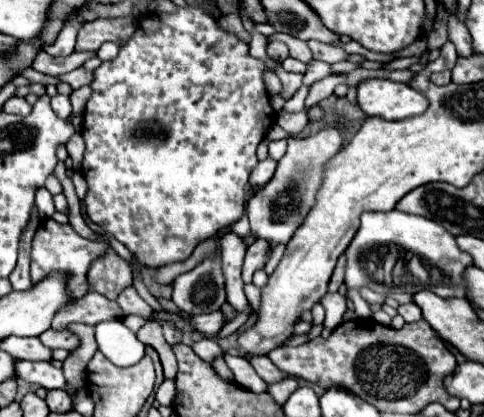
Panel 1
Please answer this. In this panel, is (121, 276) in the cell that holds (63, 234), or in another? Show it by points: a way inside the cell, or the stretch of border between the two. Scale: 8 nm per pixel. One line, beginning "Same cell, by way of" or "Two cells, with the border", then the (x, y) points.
Two cells, with the border (90, 289), (90, 284), (88, 283), (88, 273), (91, 269), (92, 263), (97, 258), (104, 256), (108, 252), (108, 249), (110, 247)

